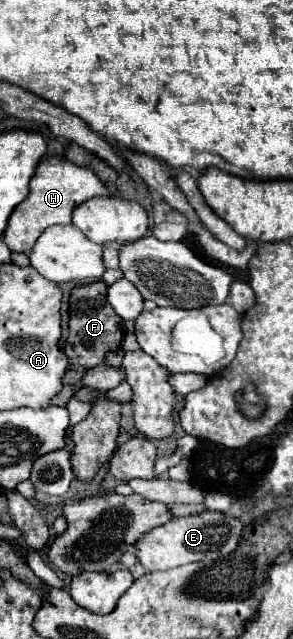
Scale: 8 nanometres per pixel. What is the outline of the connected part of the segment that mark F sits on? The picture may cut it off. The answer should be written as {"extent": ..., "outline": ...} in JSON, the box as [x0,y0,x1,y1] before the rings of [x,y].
{"extent":[52,281,124,405],"outline":[[[92,281],[88,285],[78,285],[72,289],[70,297],[70,333],[68,333],[68,349],[66,355],[70,357],[70,373],[64,377],[64,389],[52,399],[54,405],[66,405],[70,397],[82,387],[80,377],[84,377],[84,369],[92,369],[96,365],[104,365],[106,355],[116,351],[122,343],[124,331],[120,327],[120,317],[116,317],[112,305],[106,299],[108,285],[104,281]]]}

